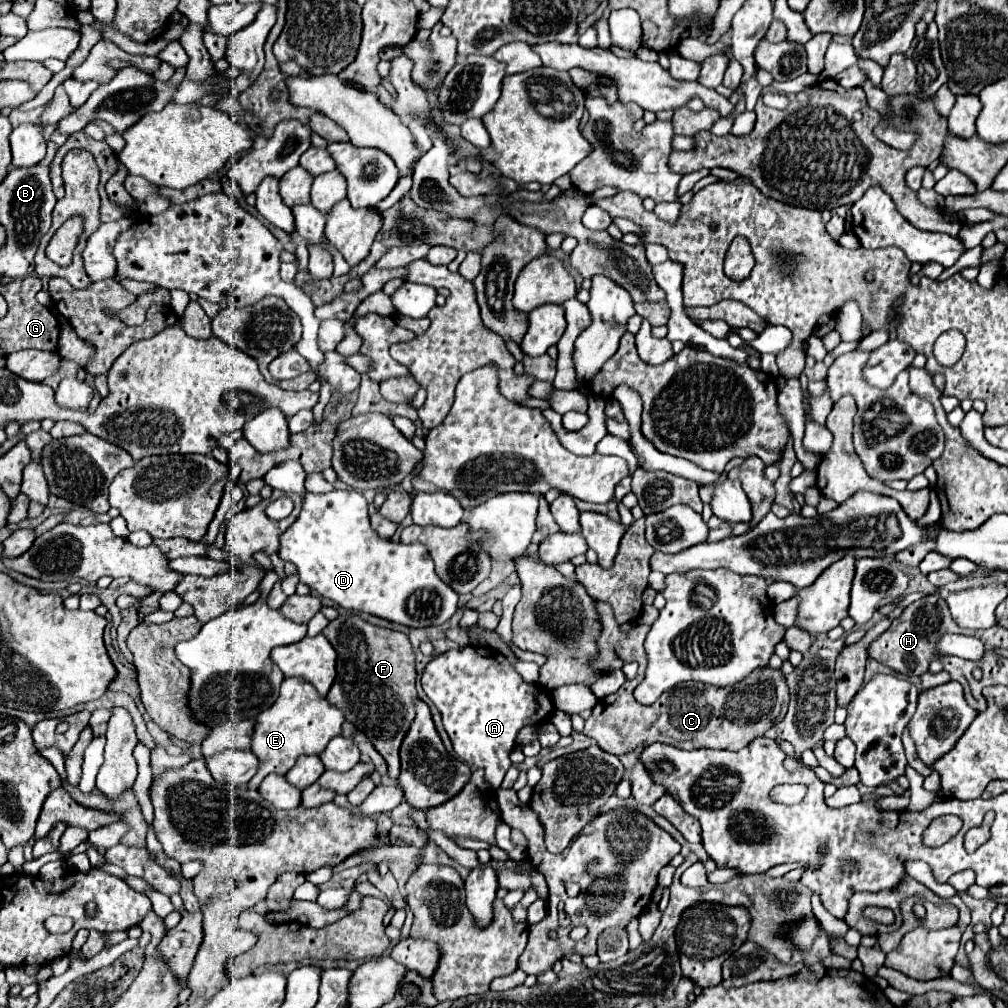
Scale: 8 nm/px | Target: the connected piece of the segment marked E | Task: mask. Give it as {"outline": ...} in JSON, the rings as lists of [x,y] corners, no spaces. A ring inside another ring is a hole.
{"outline":[[[284,679],[278,701],[258,717],[252,737],[252,751],[260,759],[260,767],[258,773],[250,779],[248,787],[258,789],[262,779],[270,773],[284,775],[300,755],[320,755],[322,749],[326,749],[328,741],[342,733],[342,723],[344,713],[336,705],[330,705],[324,697],[320,697],[306,679]]]}

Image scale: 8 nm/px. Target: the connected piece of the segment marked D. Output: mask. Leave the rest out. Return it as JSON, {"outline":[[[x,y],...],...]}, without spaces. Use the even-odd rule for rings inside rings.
{"outline":[[[284,461],[270,469],[264,483],[280,491],[304,495],[304,507],[294,525],[280,537],[278,555],[298,567],[300,581],[344,609],[370,613],[406,627],[446,623],[458,609],[458,593],[434,571],[432,557],[422,543],[404,545],[378,537],[370,527],[368,503],[362,493],[330,491],[314,495],[304,489],[306,471],[298,461]]]}

